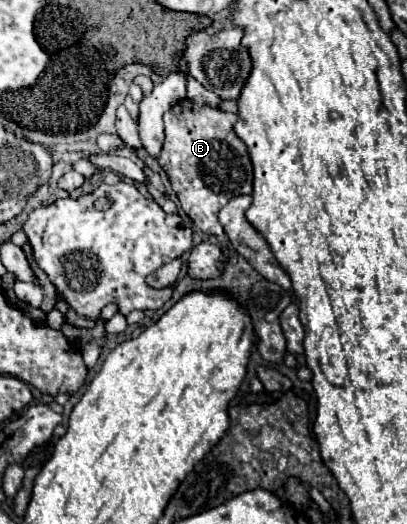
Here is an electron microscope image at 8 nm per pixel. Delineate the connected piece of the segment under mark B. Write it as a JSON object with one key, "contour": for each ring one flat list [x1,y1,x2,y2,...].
{"contour":[[184,98,164,114,164,144,158,164,170,176,182,210,210,236,224,236,218,222,220,208,234,196,252,194,252,162,246,144,234,134,236,114,210,106,198,106]]}

